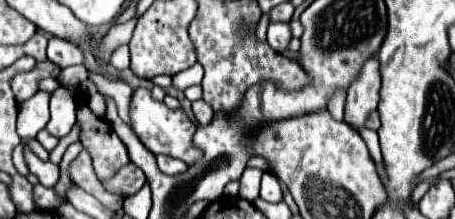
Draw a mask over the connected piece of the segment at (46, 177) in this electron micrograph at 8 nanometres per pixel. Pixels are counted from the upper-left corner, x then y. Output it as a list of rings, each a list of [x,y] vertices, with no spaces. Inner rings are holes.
[[[24,144],[24,160],[26,160],[30,172],[38,176],[38,180],[40,180],[42,186],[54,188],[54,184],[56,184],[58,178],[60,178],[60,170],[58,170],[56,164],[52,164],[52,162],[42,162],[34,152],[30,152],[30,148],[28,148],[26,144]]]

